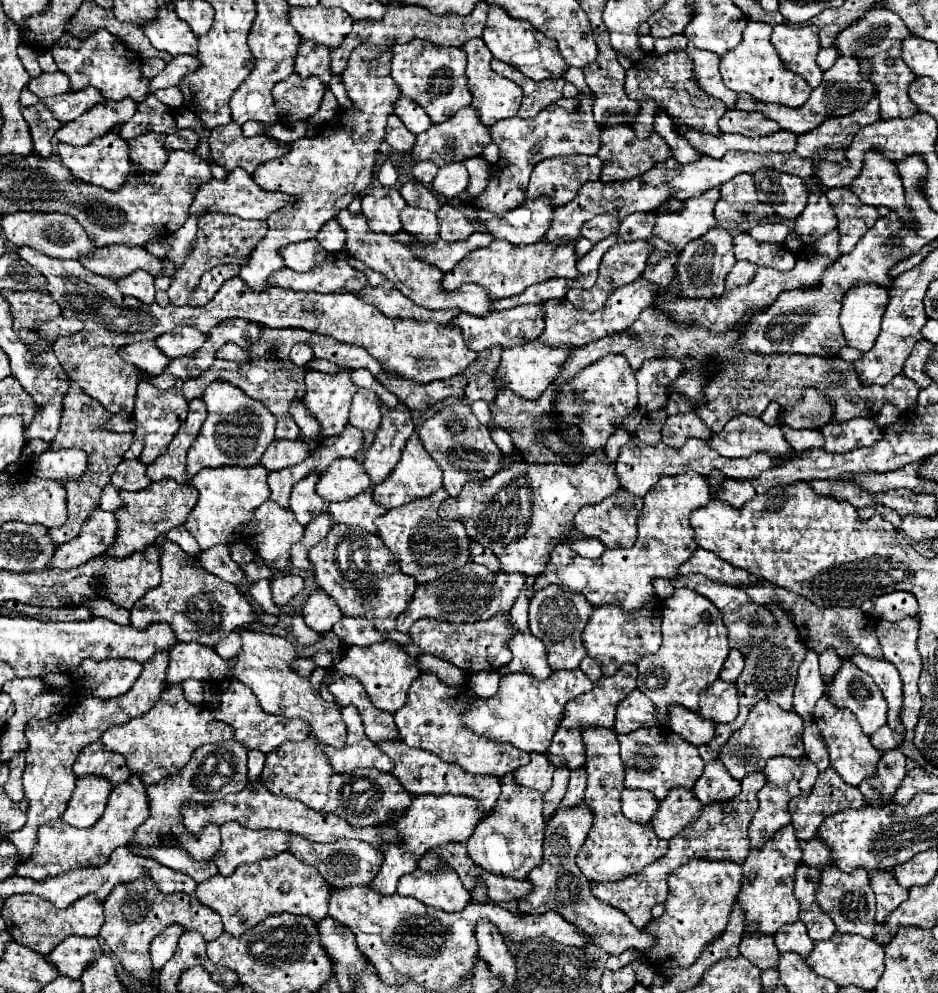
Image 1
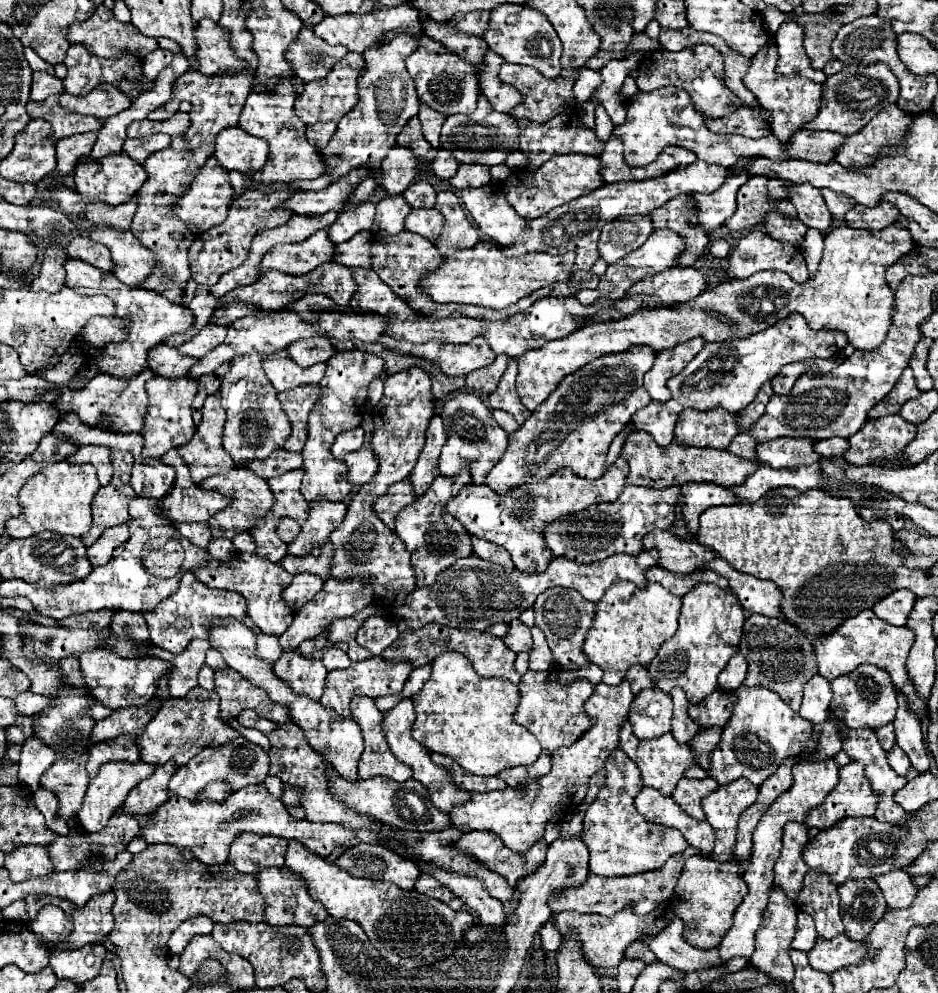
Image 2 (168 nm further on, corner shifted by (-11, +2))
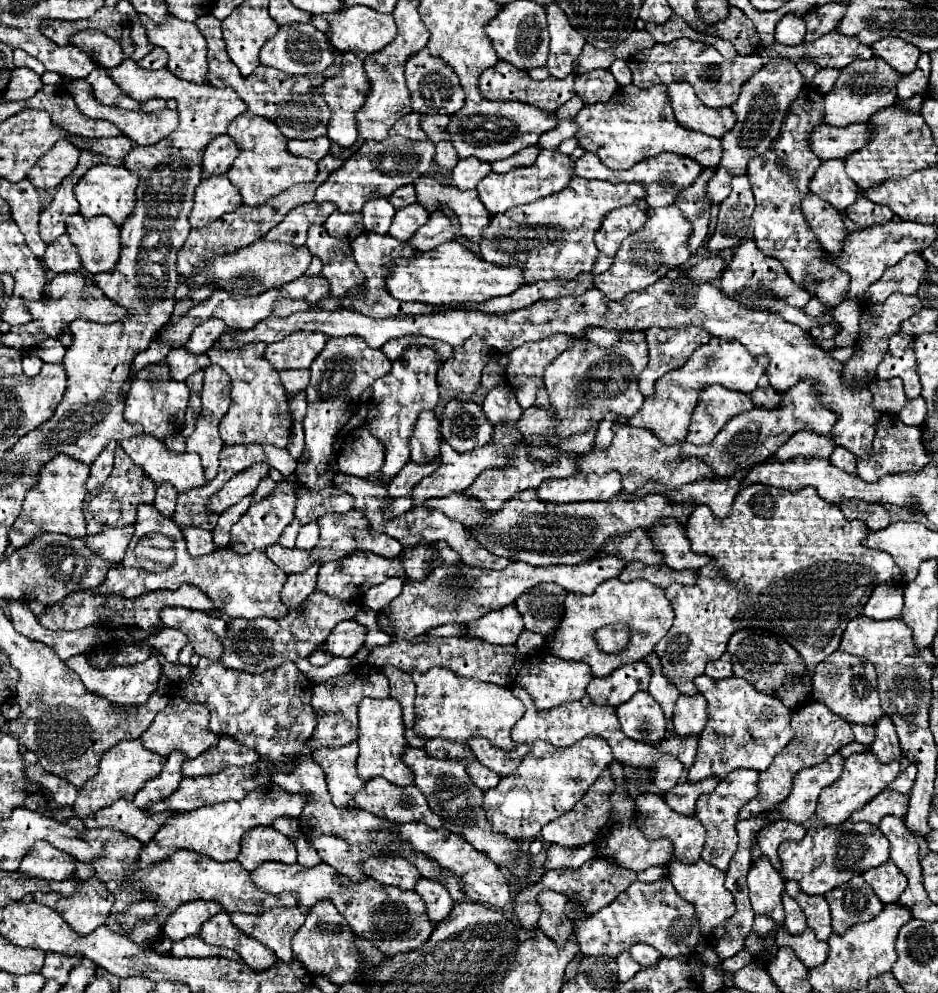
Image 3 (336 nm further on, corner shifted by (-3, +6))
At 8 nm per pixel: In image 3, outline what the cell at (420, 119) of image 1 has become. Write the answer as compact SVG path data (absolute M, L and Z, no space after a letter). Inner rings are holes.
M420 116L420 128L426 132L428 140L432 140L434 144L448 138L446 124L448 124L448 116Z

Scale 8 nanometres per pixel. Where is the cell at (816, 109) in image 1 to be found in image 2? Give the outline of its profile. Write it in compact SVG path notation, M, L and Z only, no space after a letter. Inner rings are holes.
M850 64L834 74L834 86L824 86L830 98L824 100L816 120L808 122L808 130L832 130L844 136L860 132L884 106L898 100L898 80L888 68L888 64Z

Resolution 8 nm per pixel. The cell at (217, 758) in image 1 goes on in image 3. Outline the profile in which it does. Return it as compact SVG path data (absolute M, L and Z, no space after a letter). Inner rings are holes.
M218 736L218 744L208 748L198 758L186 760L182 764L182 776L206 776L216 774L228 766L252 766L258 760L258 752L236 742L232 736Z

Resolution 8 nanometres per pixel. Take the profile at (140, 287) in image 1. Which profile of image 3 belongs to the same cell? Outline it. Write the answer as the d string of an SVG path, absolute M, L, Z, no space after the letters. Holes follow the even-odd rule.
M80 214L68 218L70 240L78 246L82 256L82 268L90 274L110 272L122 252L120 234L116 234L116 224L108 216L84 218Z

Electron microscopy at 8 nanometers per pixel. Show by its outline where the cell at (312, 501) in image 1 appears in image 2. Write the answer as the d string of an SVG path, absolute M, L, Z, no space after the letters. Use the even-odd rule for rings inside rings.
M352 348L344 352L336 352L328 364L326 374L320 380L320 398L314 404L310 418L308 418L308 440L304 444L302 456L304 456L304 480L300 492L308 502L316 498L328 498L328 500L344 500L354 492L354 486L348 484L348 466L340 460L336 460L330 452L336 436L340 432L348 432L352 428L358 428L362 422L362 406L366 402L368 386L374 378L380 378L384 374L384 360L380 356Z

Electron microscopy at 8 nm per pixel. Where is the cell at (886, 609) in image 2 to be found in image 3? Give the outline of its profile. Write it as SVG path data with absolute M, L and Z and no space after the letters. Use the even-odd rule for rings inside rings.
M884 582L878 584L870 596L870 600L864 606L864 616L872 620L890 620L898 618L904 608L904 596L902 596L902 586Z

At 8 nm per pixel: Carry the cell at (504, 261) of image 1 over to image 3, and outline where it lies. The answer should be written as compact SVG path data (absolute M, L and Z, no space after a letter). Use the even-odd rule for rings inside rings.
M452 240L440 244L440 248L416 254L416 260L396 260L388 276L388 292L398 300L422 302L422 304L466 304L466 302L486 302L496 296L504 296L522 288L524 266L510 264L498 266L482 260L478 254L468 250L462 242Z

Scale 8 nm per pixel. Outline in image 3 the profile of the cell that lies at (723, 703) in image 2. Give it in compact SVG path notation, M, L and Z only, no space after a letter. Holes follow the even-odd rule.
M680 696L674 708L674 730L678 736L700 734L708 722L708 702L704 696Z

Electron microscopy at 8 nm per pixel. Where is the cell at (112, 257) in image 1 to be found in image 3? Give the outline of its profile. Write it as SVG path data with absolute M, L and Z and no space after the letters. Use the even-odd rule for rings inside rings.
M62 234L56 242L48 244L44 252L46 268L60 274L60 272L72 272L82 266L82 258L78 254L78 248L70 242L68 234Z

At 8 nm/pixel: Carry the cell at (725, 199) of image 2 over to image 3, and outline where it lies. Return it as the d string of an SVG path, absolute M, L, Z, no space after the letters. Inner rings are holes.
M772 60L766 66L762 66L740 90L740 96L732 110L736 112L736 128L728 132L728 136L722 138L724 156L718 164L716 174L708 182L708 200L712 206L718 206L724 198L730 194L730 180L736 174L744 174L748 160L754 156L764 154L772 140L778 136L780 126L784 122L784 112L788 112L788 104L798 96L800 88L804 86L804 76L798 72L796 64L792 60Z

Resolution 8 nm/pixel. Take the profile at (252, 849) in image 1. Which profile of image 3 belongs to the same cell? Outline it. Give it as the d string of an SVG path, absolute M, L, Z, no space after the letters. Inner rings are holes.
M260 826L248 830L242 840L238 862L248 872L252 872L254 868L258 868L268 860L276 860L284 864L296 862L296 848L292 840L280 834L278 830L274 830L272 826Z

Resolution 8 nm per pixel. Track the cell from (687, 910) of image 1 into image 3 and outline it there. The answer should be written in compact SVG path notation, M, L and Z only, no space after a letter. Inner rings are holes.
M672 860L668 864L668 878L674 884L676 892L696 908L702 936L710 936L714 928L724 926L724 920L728 920L736 912L734 896L724 886L724 872L714 868L712 864L708 864L704 860L698 860L694 864L688 864L688 862L682 862L682 860Z

